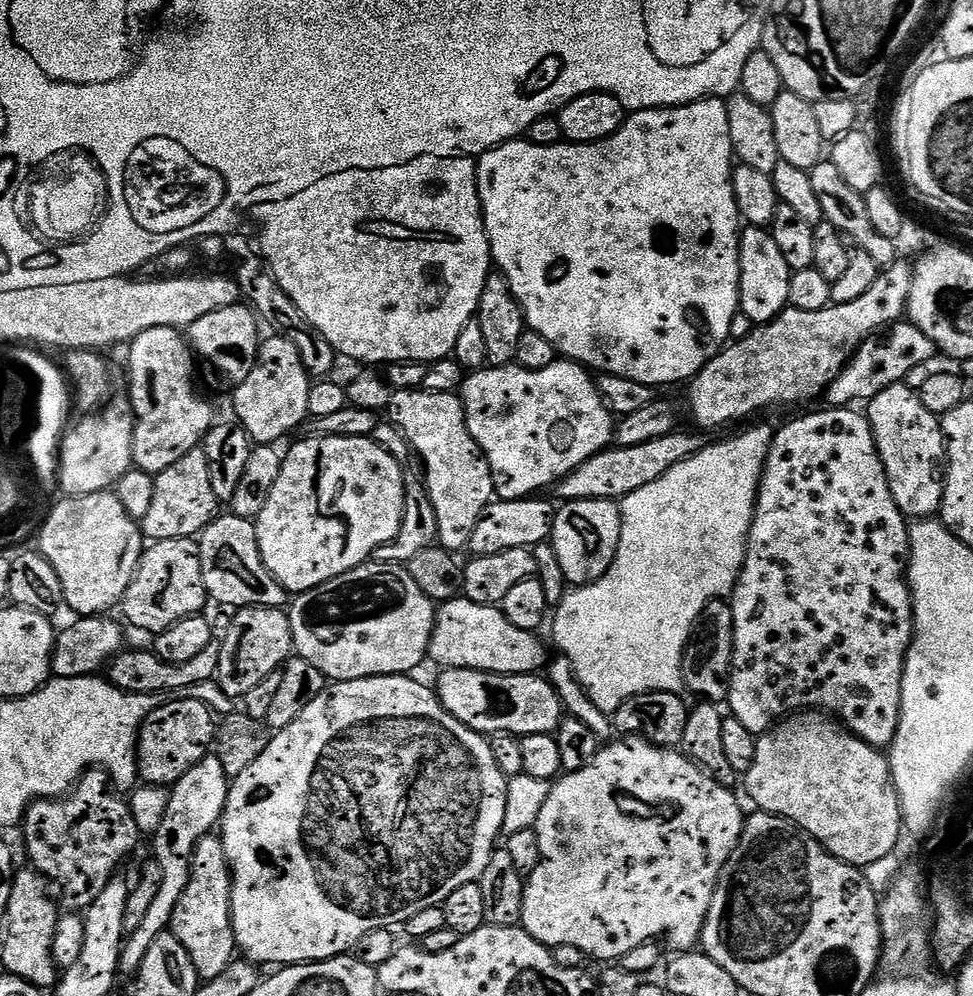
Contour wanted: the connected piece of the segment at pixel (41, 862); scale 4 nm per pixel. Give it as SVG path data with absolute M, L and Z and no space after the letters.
M90 768L67 794L34 801L22 821L31 867L45 881L60 884L65 902L79 910L87 909L106 890L117 871L116 863L126 859L142 840L129 801L115 796L120 794L113 788L103 768Z

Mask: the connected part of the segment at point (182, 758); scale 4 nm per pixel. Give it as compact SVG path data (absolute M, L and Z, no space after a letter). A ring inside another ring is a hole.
M172 698L169 702L161 703L159 708L155 708L151 714L145 718L144 723L140 725L140 734L136 738L136 771L139 779L145 784L159 784L161 786L171 786L177 784L182 778L182 774L186 774L186 770L190 770L190 766L199 764L205 756L209 755L210 749L214 744L214 737L217 735L218 720L212 717L212 712L200 700L176 700L180 698Z

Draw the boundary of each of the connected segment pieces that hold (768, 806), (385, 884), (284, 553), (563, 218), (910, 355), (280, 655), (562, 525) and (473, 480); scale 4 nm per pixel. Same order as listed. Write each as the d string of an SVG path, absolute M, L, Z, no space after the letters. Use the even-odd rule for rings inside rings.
M801 710L787 718L781 719L775 726L769 727L757 739L756 753L753 764L743 777L742 784L748 787L748 796L756 803L755 807L761 812L769 812L775 816L785 816L790 822L794 822L803 832L811 834L813 840L826 849L831 856L837 856L842 862L865 866L872 862L877 862L878 858L883 858L897 851L896 843L900 840L902 833L902 821L900 819L900 799L896 793L896 787L892 781L892 768L888 765L887 755L881 749L874 748L859 736L852 735L839 719L825 714L820 710Z
M405 674L402 676L371 676L370 678L362 678L361 680L341 680L329 683L325 687L324 692L318 694L318 698L314 698L314 702L310 702L310 706L306 706L306 710L302 710L300 717L294 722L290 722L290 726L279 729L271 737L269 745L265 748L265 752L231 781L224 814L220 817L218 825L218 839L224 848L224 856L228 860L228 866L232 873L230 927L232 930L232 939L238 949L239 955L243 959L257 966L263 966L263 964L287 966L289 964L313 964L316 960L329 960L335 956L351 953L354 942L358 942L358 938L362 938L362 934L366 934L366 930L392 928L393 926L397 926L396 924L403 925L414 914L418 914L418 910L441 907L446 902L446 898L450 898L450 894L454 894L454 890L458 890L458 886L477 883L482 873L486 870L492 853L497 851L498 848L496 839L502 836L509 777L504 776L502 770L498 770L498 762L494 762L494 750L492 749L489 737L470 730L462 722L458 722L458 718L454 718L454 714L450 714L444 709L440 697L436 695L435 691L429 685L427 688L426 685L419 684L418 681L412 679L416 678Z
M309 435L309 440L300 440L283 457L284 465L278 474L278 482L274 482L274 490L270 490L270 498L266 498L266 506L254 518L258 550L262 554L262 562L266 570L284 587L289 594L299 594L306 590L314 590L314 586L322 586L322 582L330 582L330 578L338 578L360 564L369 563L379 553L383 544L390 543L402 526L404 513L404 470L401 461L395 460L387 452L383 443L363 436L362 438L346 438L345 436Z
M709 98L709 99L707 99L707 100L696 100L696 101L695 101L695 102L693 102L693 104L683 104L683 105L682 105L682 106L678 106L678 107L677 107L677 108L647 108L647 109L646 109L646 110L642 110L642 111L641 111L641 112L634 112L634 113L631 113L631 115L629 115L629 116L628 116L628 117L627 117L627 119L625 119L625 121L624 121L624 123L623 123L623 124L622 124L622 125L621 125L621 127L620 127L620 128L619 128L619 129L618 129L618 131L617 131L617 132L616 132L616 133L612 133L612 134L610 134L610 136L609 136L609 137L606 137L606 138L602 138L602 139L601 139L601 140L598 140L598 141L590 141L590 143L589 143L589 144L577 144L577 143L569 143L569 142L561 142L561 143L559 143L559 144L554 144L554 145L534 145L534 144L532 144L532 143L531 143L531 141L529 141L529 140L528 140L528 139L527 139L527 138L517 138L517 139L514 139L514 140L510 140L510 141L508 141L508 143L507 143L507 144L499 144L499 146L497 146L497 147L496 147L496 148L492 148L492 149L491 149L491 150L490 150L490 151L489 151L489 152L484 152L484 153L482 153L482 155L480 155L480 156L479 156L479 157L478 157L478 159L477 159L477 160L476 160L476 185L477 185L477 186L478 186L478 190L479 190L479 191L480 191L480 209L482 209L482 211L483 211L483 212L484 212L484 229L485 229L485 230L486 230L486 234L487 234L487 235L488 235L488 241L489 241L489 242L490 242L490 246L491 246L491 247L492 247L492 263L493 263L493 265L495 265L495 267L496 267L496 268L497 268L497 269L498 269L498 272L499 272L499 275L501 275L501 276L503 276L503 277L504 277L504 281L506 281L506 283L507 283L507 284L508 284L508 285L509 285L509 286L510 286L510 290L511 290L511 291L512 291L512 293L513 293L513 294L514 294L514 298L515 298L515 299L516 299L516 300L517 300L517 302L519 302L519 304L520 304L520 308L521 308L521 309L522 309L522 311L523 311L523 312L524 312L524 323L525 323L525 325L527 325L527 327L528 327L528 328L529 328L529 329L531 329L531 331L533 331L533 332L537 332L537 333L538 333L538 334L542 334L542 338L546 338L546 342L550 342L550 346L554 346L554 350L555 350L555 351L556 351L556 352L557 352L557 354L559 354L559 355L560 355L560 356L561 356L561 357L563 357L563 359L565 359L565 360L575 360L575 361L576 361L576 363L578 363L578 364L583 364L583 365L584 365L584 367L585 367L585 368L587 368L587 369L589 369L589 370L591 370L591 371L592 371L592 372L593 372L593 373L596 373L596 374L607 374L607 375L610 375L610 376L621 376L621 377L622 377L622 378L630 378L630 379L631 379L631 380L633 380L633 381L634 381L634 382L642 382L642 383L643 383L643 384L650 384L650 385L653 385L653 386L659 386L659 384L680 384L680 383L682 383L682 384L681 384L681 385L683 385L683 384L684 384L684 383L685 383L685 382L688 382L688 381L691 381L691 379L692 379L692 377L693 377L693 376L697 376L697 374L698 374L698 373L699 373L699 372L701 372L701 371L702 371L702 370L703 370L703 369L704 369L704 367L706 367L706 365L708 365L708 361L709 361L709 360L713 360L713 358L715 358L715 356L717 356L717 354L718 354L718 353L720 353L720 349L721 349L721 348L723 348L723 347L725 347L725 345L727 345L727 344L728 344L728 343L729 343L729 340L730 340L730 339L729 339L729 334L730 334L730 322L731 322L731 320L732 320L732 319L733 319L733 318L734 318L734 317L735 317L735 316L736 316L736 314L737 314L737 313L739 313L739 312L740 312L740 234L741 234L741 231L742 231L742 217L741 217L741 214L740 214L740 211L739 211L739 210L738 210L738 206L737 206L737 205L736 205L736 199L735 199L735 198L734 198L734 186L733 186L733 185L732 185L732 174L733 174L733 171L734 171L734 153L733 153L733 150L732 150L732 143L731 143L731 142L730 142L730 118L729 118L729 117L728 117L728 105L727 105L727 103L725 103L725 101L724 101L724 100L723 100L723 99L720 99L720 98Z
M897 322L879 332L874 336L868 337L860 349L852 355L848 365L837 374L835 380L828 385L826 389L826 400L832 406L848 406L853 402L851 400L861 400L867 402L875 398L879 392L886 390L886 386L901 383L906 374L909 373L914 366L922 366L932 360L932 355L937 355L938 349L934 342L930 342L930 338L926 338L926 334L922 334L922 330L918 330L918 326L911 322Z
M246 607L237 609L233 616L219 643L216 683L224 695L239 699L258 686L270 673L279 671L294 649L289 618L283 609Z
M569 500L559 505L556 521L552 527L550 545L556 551L556 560L560 563L560 572L572 586L592 584L606 574L614 562L620 545L620 505L615 500Z
M396 390L388 403L386 416L417 452L415 455L426 477L428 497L438 518L439 546L453 554L463 553L474 526L478 526L478 518L482 518L482 510L494 499L492 471L470 434L463 399L454 392Z

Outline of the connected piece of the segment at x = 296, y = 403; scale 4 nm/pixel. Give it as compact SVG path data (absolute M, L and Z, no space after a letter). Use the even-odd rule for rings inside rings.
M279 334L265 339L260 345L254 370L238 385L232 396L236 407L235 419L248 431L253 441L260 446L272 446L283 436L288 436L303 420L309 419L308 403L312 384L302 358L294 345Z

